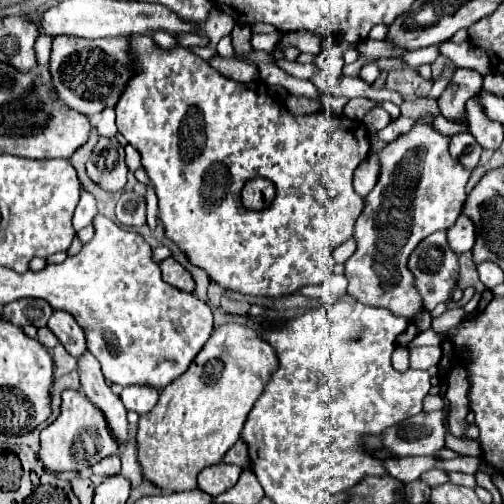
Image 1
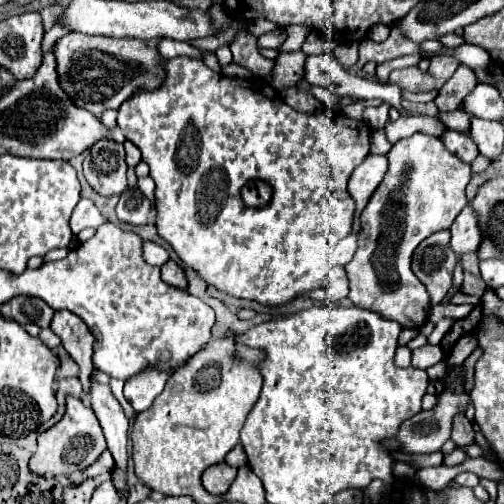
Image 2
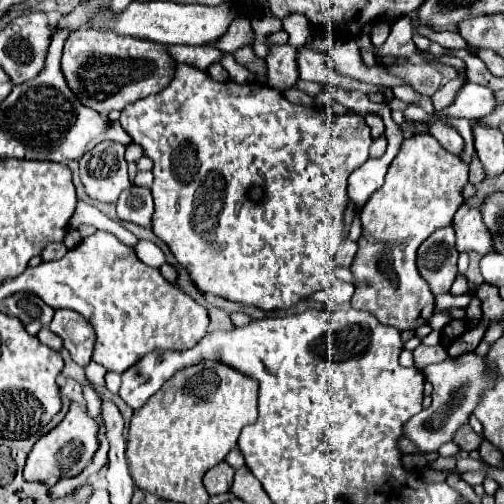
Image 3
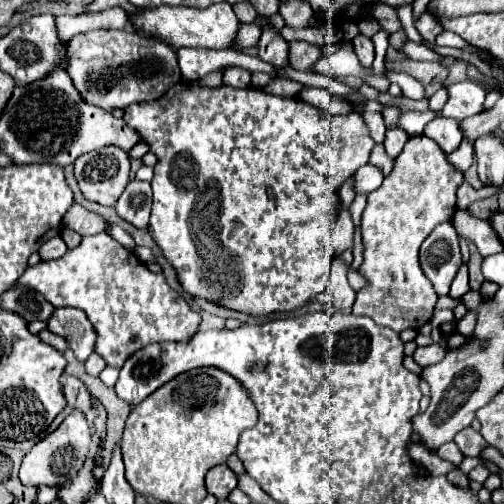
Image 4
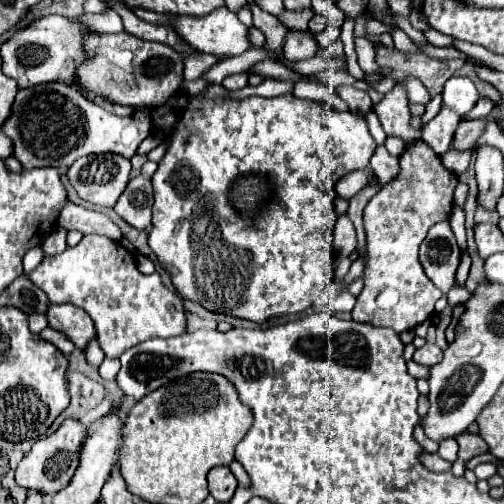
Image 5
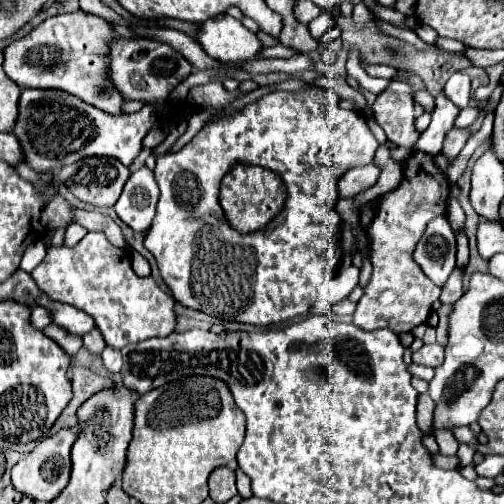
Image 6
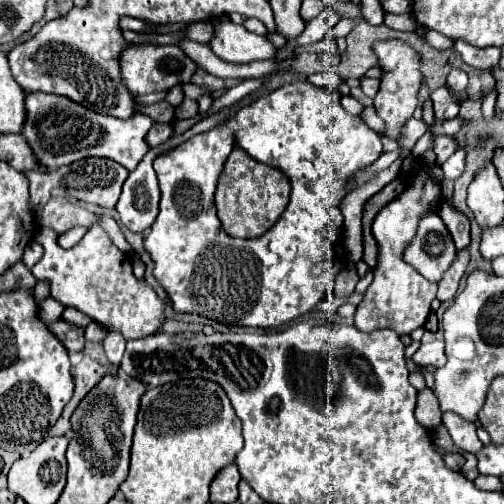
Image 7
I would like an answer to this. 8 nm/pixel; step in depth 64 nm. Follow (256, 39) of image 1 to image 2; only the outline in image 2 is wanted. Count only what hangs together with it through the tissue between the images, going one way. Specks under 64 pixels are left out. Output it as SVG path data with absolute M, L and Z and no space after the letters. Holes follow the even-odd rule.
M276 28L270 34L264 34L258 38L258 48L274 48L278 50L280 44L286 40L286 30L284 28Z

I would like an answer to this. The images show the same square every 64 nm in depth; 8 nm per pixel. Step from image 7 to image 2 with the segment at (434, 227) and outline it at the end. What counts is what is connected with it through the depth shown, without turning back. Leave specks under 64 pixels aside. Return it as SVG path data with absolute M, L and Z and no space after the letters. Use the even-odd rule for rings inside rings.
M440 230L432 236L428 236L428 240L424 240L424 244L420 244L420 248L416 248L414 256L412 256L412 270L418 276L418 280L426 286L428 294L430 294L430 306L438 306L442 302L442 298L446 296L446 292L452 286L452 272L456 268L458 260L454 256L454 252L450 250L450 232L448 230Z

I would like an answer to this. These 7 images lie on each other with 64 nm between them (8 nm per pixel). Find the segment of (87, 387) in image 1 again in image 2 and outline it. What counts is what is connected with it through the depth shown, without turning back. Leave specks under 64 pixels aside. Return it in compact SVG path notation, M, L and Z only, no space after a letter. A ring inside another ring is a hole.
M90 376L90 384L92 386L88 390L88 402L100 420L100 426L108 440L108 450L112 452L112 456L116 460L112 480L120 488L120 492L124 492L124 496L128 496L128 488L124 482L124 470L126 470L126 458L128 458L126 442L128 442L130 422L128 422L120 402L114 398L110 386L104 386L96 380L92 380L92 376Z

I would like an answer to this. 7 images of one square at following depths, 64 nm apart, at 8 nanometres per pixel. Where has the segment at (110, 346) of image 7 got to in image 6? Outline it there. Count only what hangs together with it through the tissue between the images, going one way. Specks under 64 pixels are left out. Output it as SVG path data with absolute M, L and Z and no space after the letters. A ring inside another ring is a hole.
M106 346L106 350L102 352L102 362L104 362L104 368L110 372L110 374L118 374L120 368L122 368L122 356L118 350L112 350Z

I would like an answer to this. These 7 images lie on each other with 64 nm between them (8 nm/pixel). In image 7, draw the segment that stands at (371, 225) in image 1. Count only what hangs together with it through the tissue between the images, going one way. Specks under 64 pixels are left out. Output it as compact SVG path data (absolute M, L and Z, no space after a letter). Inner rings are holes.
M418 164L410 172L410 184L398 198L388 202L372 224L372 234L378 242L378 264L374 268L374 280L364 292L364 300L356 308L354 326L362 332L374 332L380 328L390 328L394 332L410 334L412 330L424 326L430 314L430 302L436 298L438 284L426 280L416 268L404 262L404 250L418 232L418 222L430 212L438 212L442 204L442 190L432 178L430 170L422 170Z

